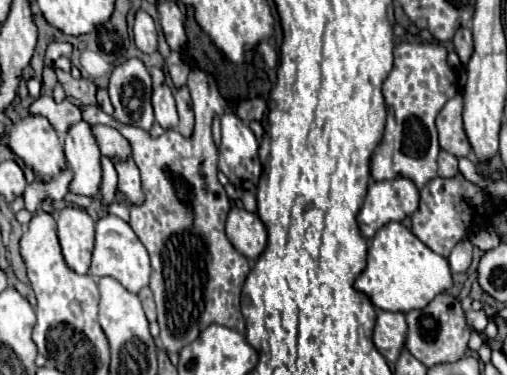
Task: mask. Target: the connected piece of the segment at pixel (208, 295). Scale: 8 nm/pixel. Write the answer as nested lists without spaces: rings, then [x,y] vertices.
[[[193,68],[189,74],[187,88],[193,98],[193,110],[195,110],[195,132],[191,138],[183,138],[177,130],[165,130],[159,138],[151,138],[149,132],[143,128],[123,124],[115,116],[109,116],[101,112],[95,104],[87,106],[73,98],[71,102],[79,104],[83,108],[83,118],[93,124],[105,124],[121,132],[121,136],[131,146],[131,156],[135,164],[139,164],[141,176],[143,176],[143,190],[147,192],[147,200],[141,206],[129,208],[131,210],[131,228],[135,230],[137,238],[143,242],[149,258],[151,258],[151,292],[155,296],[157,304],[157,322],[161,328],[161,344],[169,354],[179,354],[181,348],[191,344],[199,338],[199,332],[207,328],[209,324],[223,324],[227,328],[233,328],[241,334],[245,334],[245,318],[241,314],[241,288],[245,284],[245,278],[249,274],[249,262],[243,254],[239,254],[233,244],[225,236],[225,220],[231,210],[229,198],[225,188],[217,180],[217,146],[211,136],[211,120],[215,114],[227,112],[225,100],[219,94],[215,80]]]

